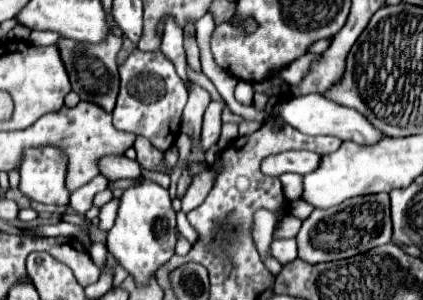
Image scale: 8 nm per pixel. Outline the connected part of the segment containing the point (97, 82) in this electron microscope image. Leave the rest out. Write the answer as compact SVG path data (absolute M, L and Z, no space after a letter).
M111 34L101 44L83 44L83 42L73 42L73 40L61 38L57 46L61 50L63 64L67 68L69 78L71 78L73 92L77 92L81 96L81 100L99 104L103 110L113 112L115 100L117 100L117 94L119 94L119 64L117 64L117 54L119 54L119 50L123 46L123 38Z

